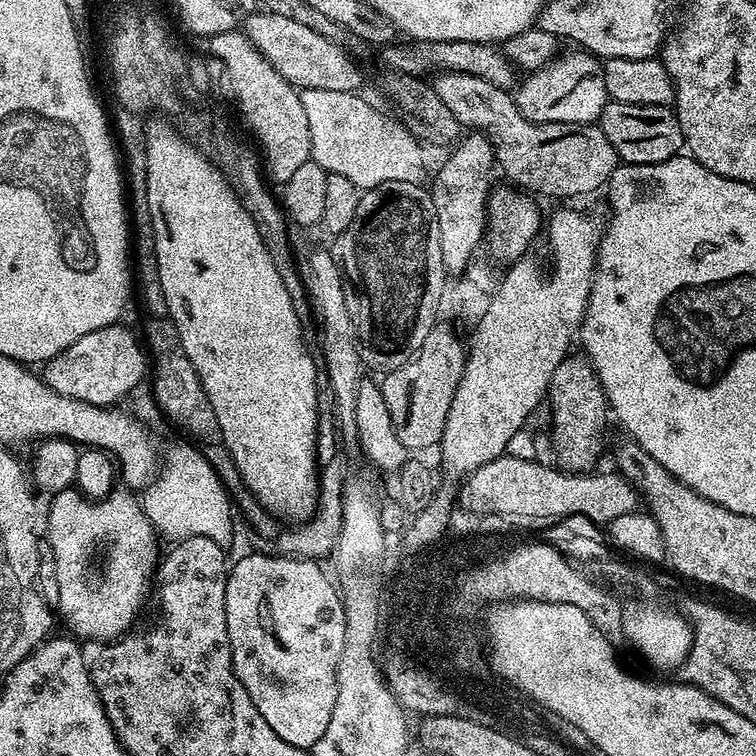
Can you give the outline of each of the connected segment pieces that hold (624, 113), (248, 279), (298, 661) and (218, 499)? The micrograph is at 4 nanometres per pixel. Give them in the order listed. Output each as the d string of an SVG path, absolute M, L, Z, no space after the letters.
M614 100L604 107L598 123L606 138L610 138L610 146L614 146L617 157L625 164L666 162L672 156L681 155L684 148L682 126L675 111L668 106L634 106Z
M156 118L146 128L146 198L150 206L150 218L154 226L154 250L158 262L158 278L162 286L162 294L168 307L167 319L172 320L177 328L177 337L186 357L193 363L193 370L202 382L202 390L206 390L206 398L210 398L210 406L214 406L214 418L222 445L229 451L253 495L267 512L271 512L281 521L305 522L317 512L318 493L321 481L318 479L318 459L316 457L316 431L318 430L318 386L316 385L317 361L312 361L304 340L300 337L301 313L294 310L294 302L288 293L288 284L282 282L282 274L278 274L278 266L274 266L274 258L270 258L270 250L266 250L264 239L258 234L256 220L250 218L247 209L242 206L239 196L232 189L228 177L220 173L220 169L207 155L204 156L191 144L187 135L181 134L167 119Z
M256 552L253 556L244 556L240 561L231 565L226 582L226 626L228 627L228 637L230 638L230 650L232 651L232 669L236 672L236 677L246 686L246 694L250 694L250 702L258 706L258 714L266 718L270 730L282 738L290 746L298 746L312 750L315 743L322 737L330 726L330 718L334 711L334 704L338 697L338 658L342 653L342 642L345 637L346 618L344 617L344 606L337 591L337 585L333 577L320 569L321 565L312 560L292 559L289 556L272 554L263 556Z
M176 444L169 450L168 461L163 461L156 479L143 493L144 513L152 519L157 533L169 536L169 541L208 536L221 546L228 546L232 540L233 501L201 449L188 444Z

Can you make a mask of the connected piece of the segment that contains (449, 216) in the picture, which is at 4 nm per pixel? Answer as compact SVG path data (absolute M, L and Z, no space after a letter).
M476 138L480 140L465 139L459 143L449 156L449 161L430 184L432 201L434 202L434 214L438 214L438 242L442 242L442 262L445 273L460 272L467 273L469 264L473 263L476 247L486 236L486 221L488 219L488 198L494 187L492 181L492 168L497 167L496 149L492 147L492 141L487 138Z

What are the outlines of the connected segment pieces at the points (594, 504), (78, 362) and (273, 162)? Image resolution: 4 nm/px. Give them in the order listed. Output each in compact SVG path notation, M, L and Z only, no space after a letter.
M512 455L499 456L494 462L486 462L486 466L478 466L463 477L460 500L468 507L469 513L505 518L521 516L524 520L543 522L555 522L568 515L585 515L599 526L607 526L614 518L637 511L636 489L615 471L577 474L556 466L548 468L552 466L535 458L523 460L520 456Z
M117 322L110 326L102 326L102 330L90 330L74 346L62 350L62 354L47 361L42 368L42 379L49 384L59 396L81 400L87 404L116 406L123 396L128 396L140 383L145 383L144 356L146 348L141 337L123 328Z
M243 31L214 34L212 37L214 52L224 60L226 66L230 66L228 78L230 86L236 82L236 93L240 100L238 112L244 115L249 130L256 135L255 143L262 153L262 167L267 179L276 186L288 184L311 154L310 124L303 110L300 92L254 47Z

